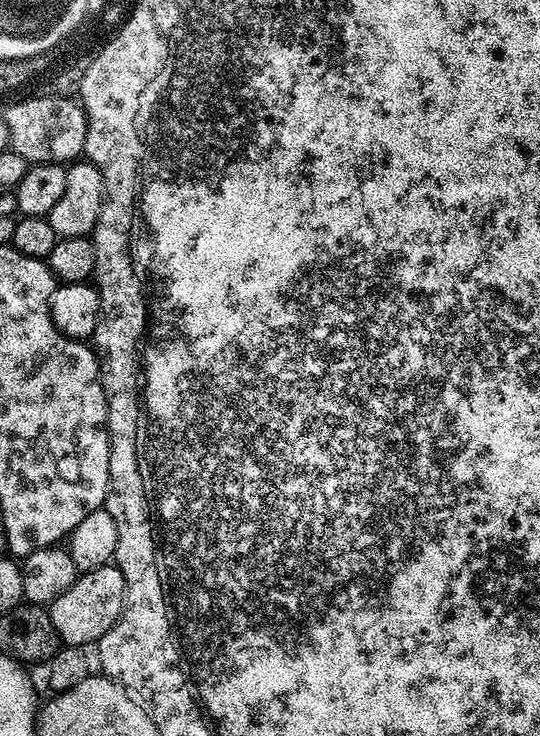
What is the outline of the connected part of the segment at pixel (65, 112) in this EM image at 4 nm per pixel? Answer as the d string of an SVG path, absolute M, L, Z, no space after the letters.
M36 100L8 113L15 136L16 152L32 164L67 165L83 153L88 116L80 104L72 107L68 101Z

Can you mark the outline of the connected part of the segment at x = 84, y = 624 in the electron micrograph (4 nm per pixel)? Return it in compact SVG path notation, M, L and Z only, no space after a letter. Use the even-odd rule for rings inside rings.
M115 563L98 566L98 570L90 570L77 575L74 586L66 590L50 605L48 613L54 622L54 630L58 630L61 641L68 646L95 645L120 620L124 612L126 589L122 570Z

